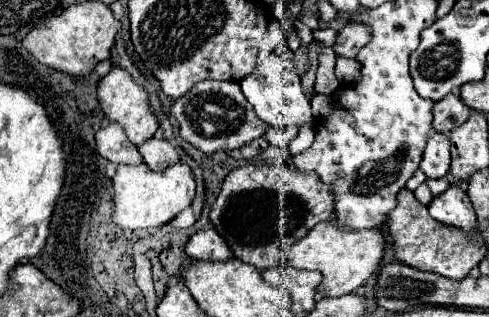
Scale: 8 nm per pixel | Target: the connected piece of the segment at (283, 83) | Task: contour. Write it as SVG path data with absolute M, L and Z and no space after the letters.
M286 50L280 56L276 52L270 52L264 60L260 60L260 64L256 66L256 70L252 74L248 74L246 78L240 80L242 92L244 92L246 100L254 106L256 116L260 120L264 120L268 126L274 126L280 130L286 130L290 126L304 126L314 120L312 110L310 110L310 100L304 96L300 78L292 70L292 66L294 66L292 56L294 56L292 50Z

